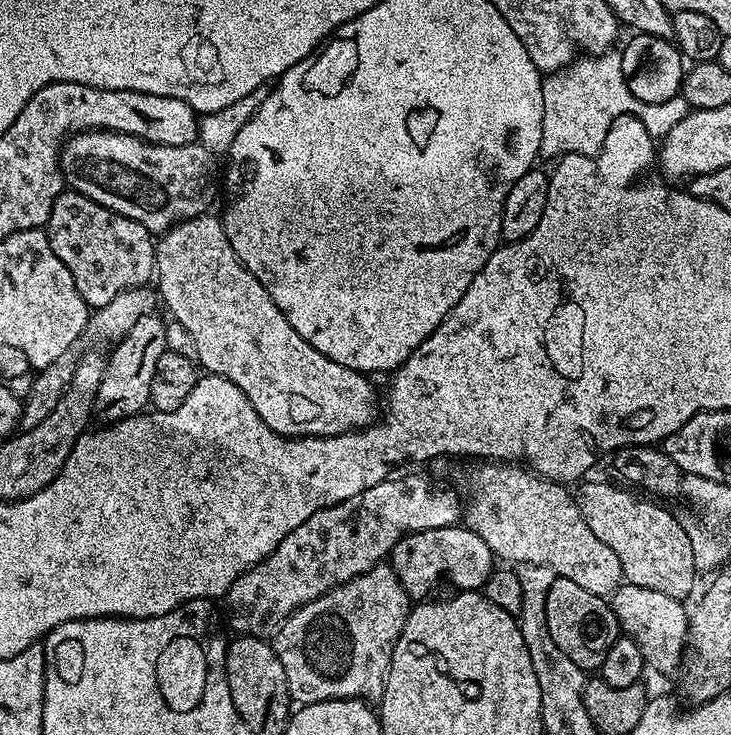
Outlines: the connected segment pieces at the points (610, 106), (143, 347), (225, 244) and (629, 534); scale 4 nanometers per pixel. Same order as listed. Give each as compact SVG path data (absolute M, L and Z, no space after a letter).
M609 50L591 58L577 58L558 72L543 77L542 102L544 117L539 132L542 134L540 156L559 158L564 153L597 156L606 142L610 126L620 116L633 115L646 126L653 138L663 138L689 114L684 96L679 95L662 103L636 100L624 81L620 52Z
M153 314L138 318L134 326L121 340L115 341L112 353L107 353L108 365L102 374L102 386L98 386L94 398L93 413L100 416L101 421L115 422L136 416L145 411L150 404L150 381L154 378L154 365L158 358L168 351L166 342L166 320L163 315Z
M212 215L184 220L156 240L154 280L160 283L159 299L163 307L164 304L168 307L167 315L182 322L190 338L194 338L199 367L205 373L234 382L234 386L246 394L250 406L258 410L258 418L280 436L341 436L375 424L378 408L376 412L376 392L368 381L371 379L365 373L338 366L338 362L314 350L314 346L286 322L286 314L274 306L274 298L266 294L266 286L262 286L262 282L246 270L238 254L234 254L221 217Z
M619 483L583 484L578 491L582 518L586 518L586 526L590 526L591 532L614 550L618 562L622 562L625 581L634 586L646 586L646 590L670 594L670 598L681 602L687 601L687 596L697 591L698 575L687 527L679 524L675 514L660 505L663 503L645 498Z

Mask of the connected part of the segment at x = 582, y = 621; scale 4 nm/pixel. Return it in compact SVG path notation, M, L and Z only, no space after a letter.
M561 576L556 578L554 586L550 586L548 591L546 626L550 626L550 638L554 638L558 650L562 650L562 654L566 654L566 658L570 658L570 662L574 662L579 668L585 670L599 669L600 664L606 658L606 650L610 650L610 646L614 646L614 642L622 635L611 603L605 597L590 594L590 590L578 586L575 582L570 582L570 578Z

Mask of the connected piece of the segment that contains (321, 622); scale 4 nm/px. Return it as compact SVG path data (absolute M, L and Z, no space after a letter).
M381 562L350 582L332 588L318 599L302 606L289 616L274 633L274 647L282 670L286 670L288 689L297 705L327 700L379 701L384 692L394 646L406 626L410 601L391 563Z

